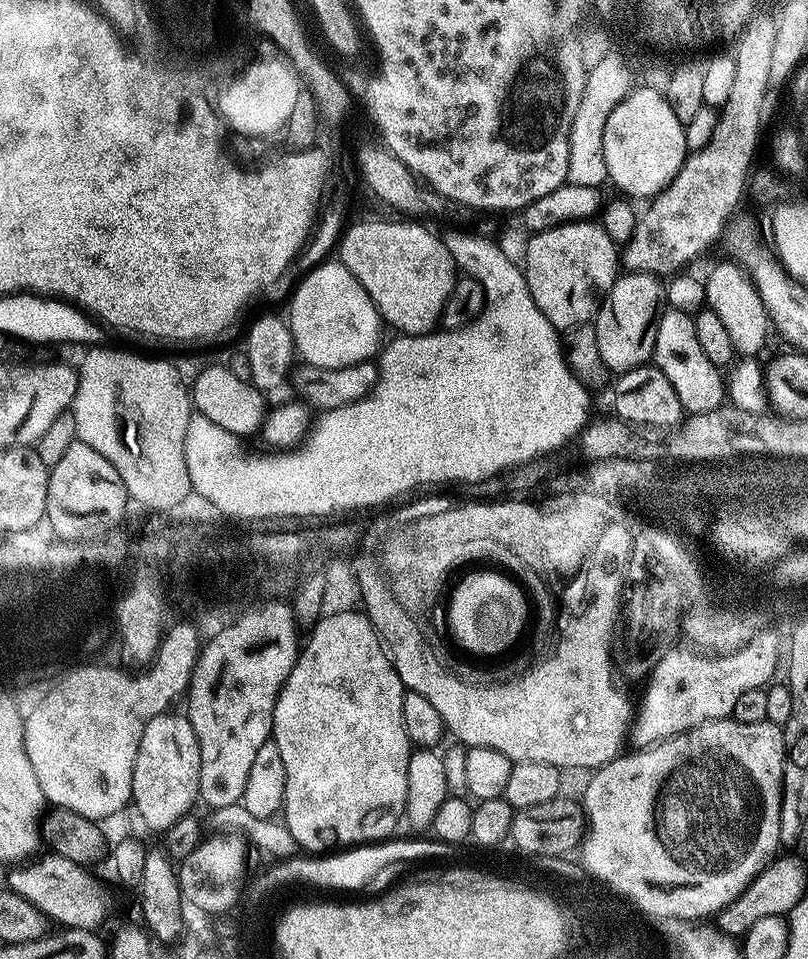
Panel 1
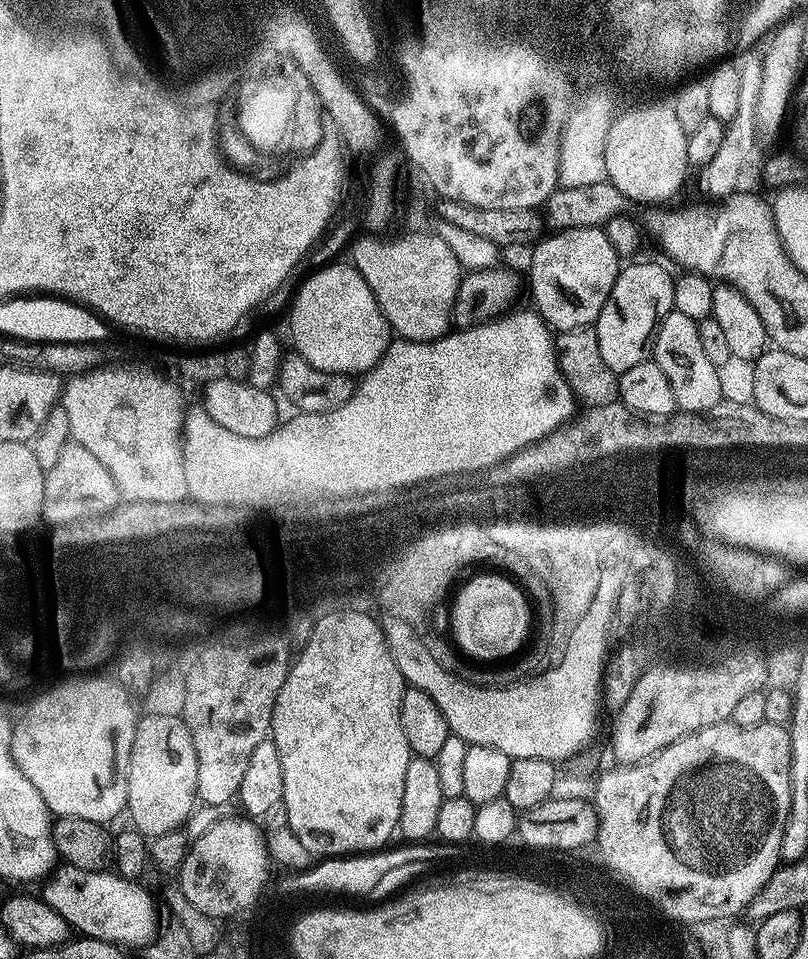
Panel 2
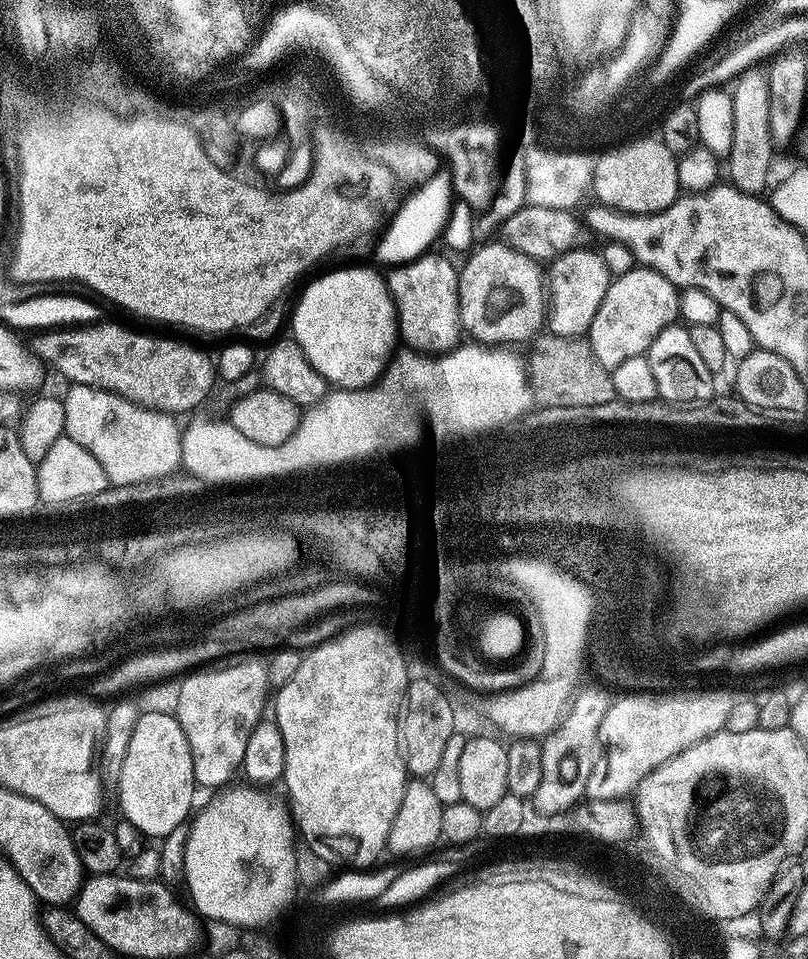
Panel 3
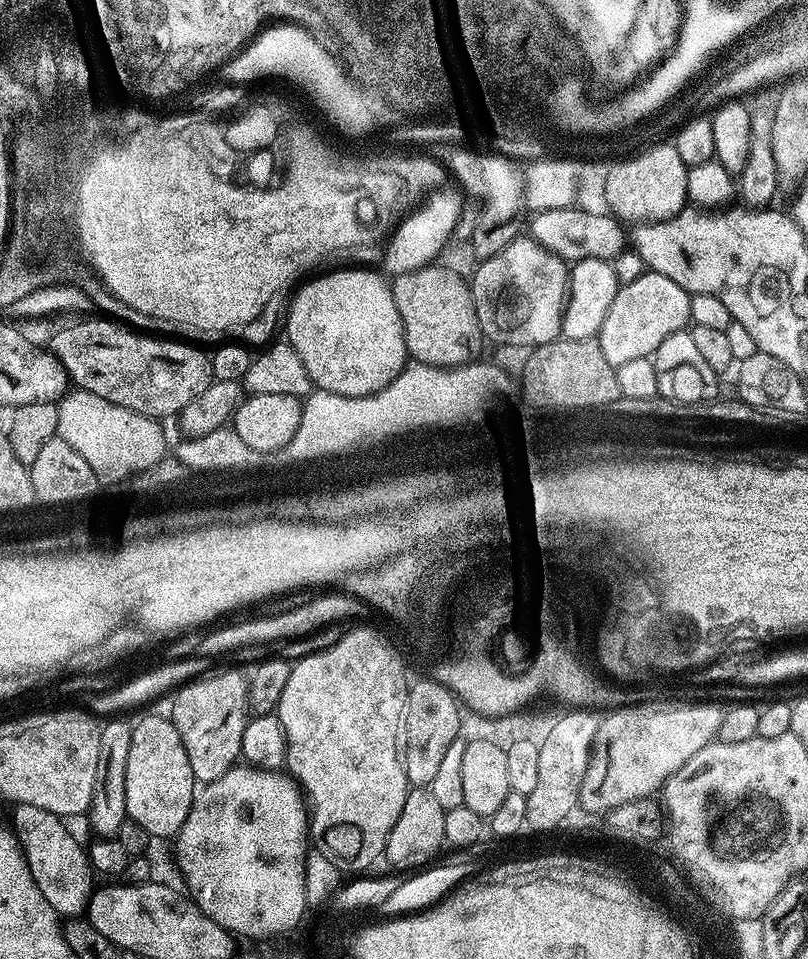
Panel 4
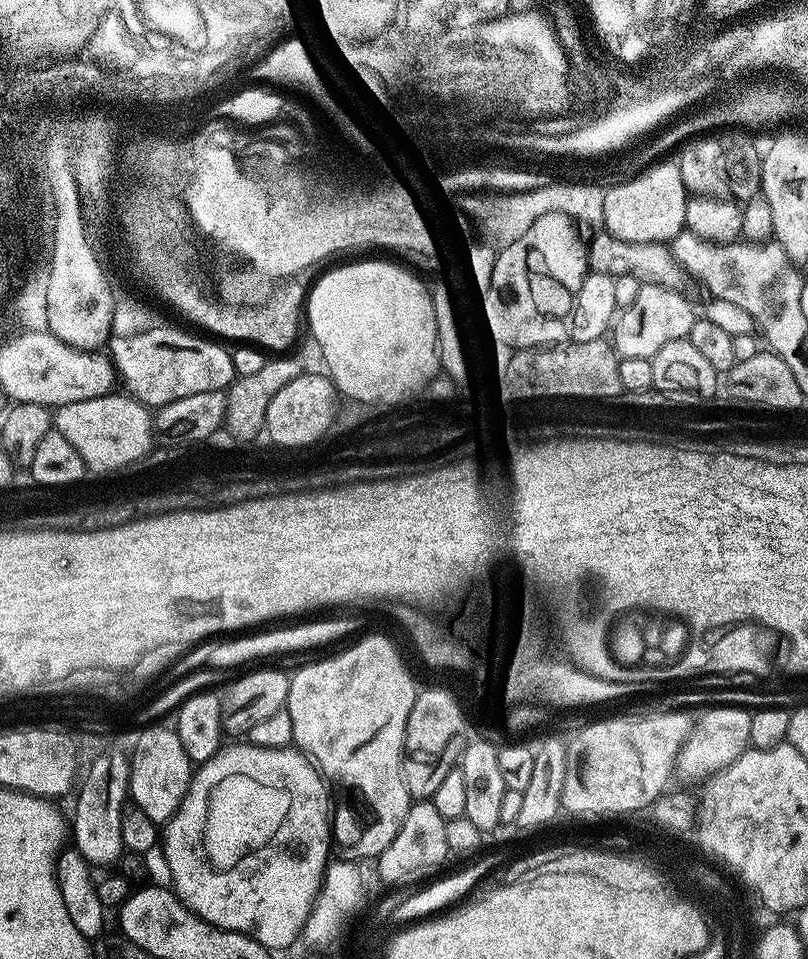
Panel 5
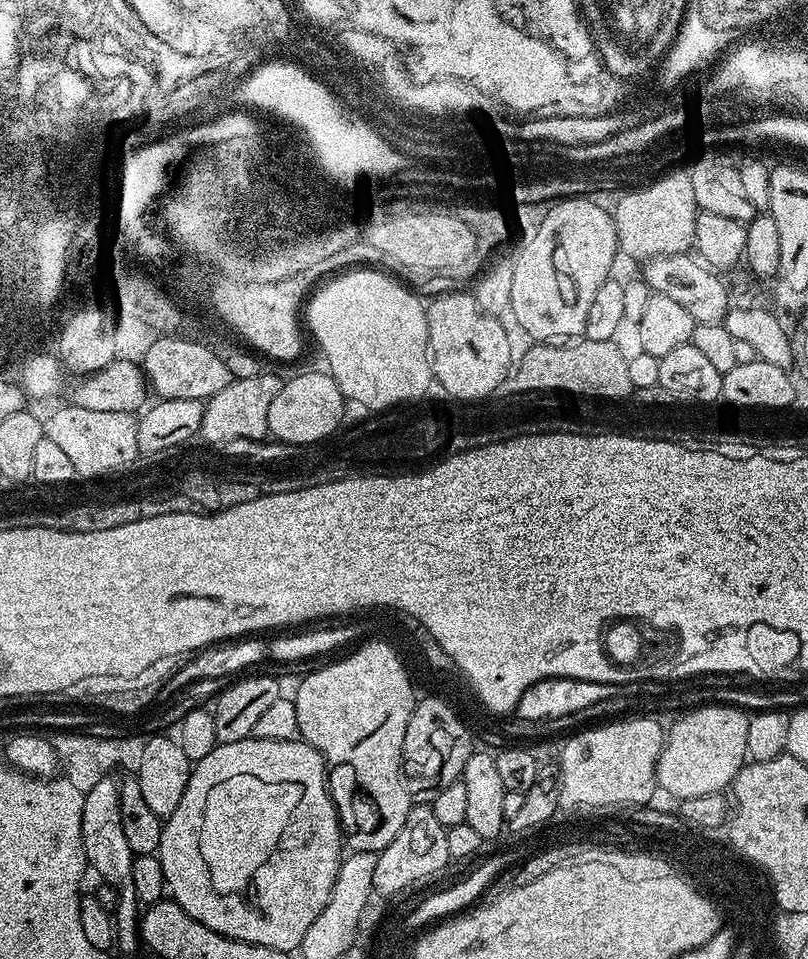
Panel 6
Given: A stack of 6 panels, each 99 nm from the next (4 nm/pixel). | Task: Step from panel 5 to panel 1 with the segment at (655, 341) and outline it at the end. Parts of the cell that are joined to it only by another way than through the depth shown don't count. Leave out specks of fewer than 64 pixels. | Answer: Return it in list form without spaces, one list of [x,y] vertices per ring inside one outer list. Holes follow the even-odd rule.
[[[620,274],[600,301],[594,323],[598,334],[598,351],[609,373],[619,374],[645,367],[652,359],[656,321],[662,311],[662,284],[647,274]]]

